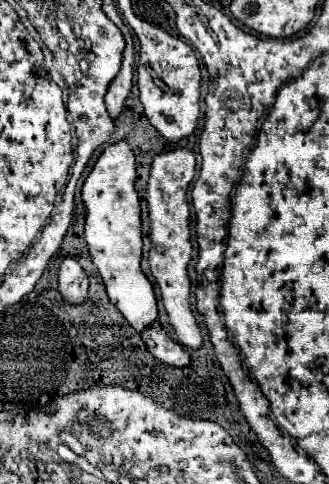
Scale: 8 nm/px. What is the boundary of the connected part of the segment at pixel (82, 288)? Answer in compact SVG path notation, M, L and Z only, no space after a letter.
M64 258L64 262L60 264L60 272L58 272L58 282L60 282L60 292L64 296L64 300L68 302L84 302L84 298L88 296L88 276L82 270L82 266L78 264L78 260L74 258Z

